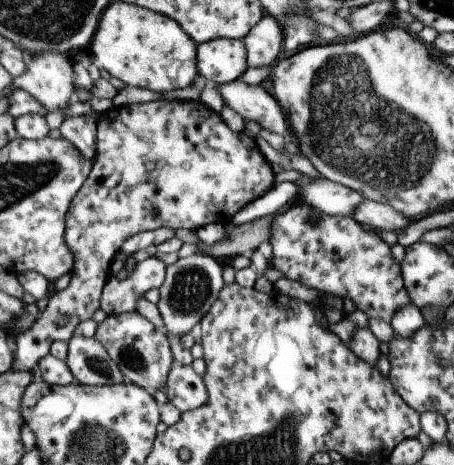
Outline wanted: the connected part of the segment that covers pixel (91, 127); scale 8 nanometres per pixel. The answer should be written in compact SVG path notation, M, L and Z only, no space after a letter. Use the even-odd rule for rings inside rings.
M93 116L69 117L60 126L61 136L70 140L89 160L97 154L98 121Z

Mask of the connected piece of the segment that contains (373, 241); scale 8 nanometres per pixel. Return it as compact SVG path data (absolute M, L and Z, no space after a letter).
M295 202L275 216L271 232L272 267L283 277L296 280L309 290L349 298L367 318L383 320L385 324L397 310L411 304L390 246L376 231L357 224L351 217L327 216L306 203Z

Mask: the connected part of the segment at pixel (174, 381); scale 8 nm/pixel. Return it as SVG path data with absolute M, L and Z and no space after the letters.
M175 363L164 392L169 402L177 406L182 413L205 406L209 398L204 376L197 374L193 365Z

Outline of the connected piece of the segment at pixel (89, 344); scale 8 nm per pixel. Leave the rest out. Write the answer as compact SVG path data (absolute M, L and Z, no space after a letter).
M74 336L69 341L67 366L83 386L123 384L125 376L97 338Z

